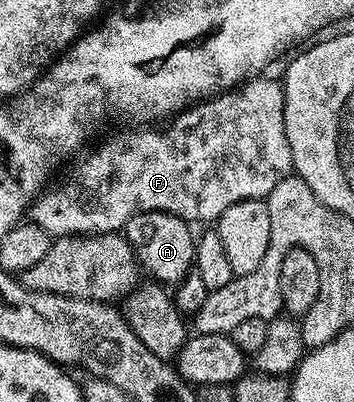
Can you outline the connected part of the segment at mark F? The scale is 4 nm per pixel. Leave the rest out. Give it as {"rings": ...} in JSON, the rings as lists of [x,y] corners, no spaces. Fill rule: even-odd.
{"rings":[[[254,76],[232,92],[218,94],[180,111],[172,119],[173,126],[166,130],[142,129],[145,130],[142,134],[131,135],[114,154],[109,146],[91,151],[78,166],[66,172],[62,182],[54,181],[34,198],[31,221],[53,238],[69,238],[73,234],[120,231],[132,214],[144,210],[162,210],[190,224],[213,224],[231,204],[252,198],[268,199],[275,184],[293,170],[293,161],[283,120],[285,87],[278,79],[276,82],[265,77]]]}

